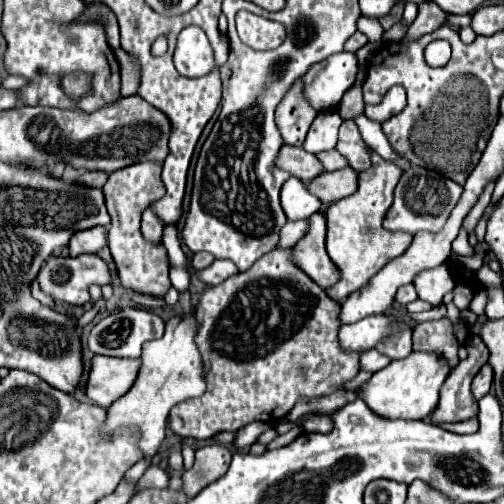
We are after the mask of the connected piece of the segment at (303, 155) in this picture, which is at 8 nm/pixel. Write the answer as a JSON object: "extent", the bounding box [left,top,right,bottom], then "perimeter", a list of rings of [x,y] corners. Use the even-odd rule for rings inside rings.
{"extent":[275,144,323,182],"perimeter":[[[287,144],[281,146],[281,152],[277,154],[275,162],[277,162],[277,168],[289,172],[291,176],[303,182],[309,182],[323,172],[323,166],[315,154],[309,154],[303,148],[289,148]]]}

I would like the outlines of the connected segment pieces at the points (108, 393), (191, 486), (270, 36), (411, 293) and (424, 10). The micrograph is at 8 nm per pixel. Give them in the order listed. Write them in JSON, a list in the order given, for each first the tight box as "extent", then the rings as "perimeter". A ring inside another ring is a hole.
[{"extent":[85,356,141,408],"perimeter":[[[95,356],[87,380],[87,390],[85,390],[87,396],[95,404],[109,408],[117,398],[121,398],[133,386],[139,366],[141,360]]]},{"extent":[183,444,232,496],"perimeter":[[[208,444],[199,448],[195,452],[195,464],[189,472],[183,472],[183,492],[189,496],[199,494],[209,482],[215,482],[219,476],[223,476],[227,471],[232,459],[232,453],[227,448],[223,448],[221,444]]]},{"extent":[237,10,285,50],"perimeter":[[[241,10],[237,14],[239,38],[253,50],[273,50],[285,40],[285,28],[279,22]]]},{"extent":[397,286,417,304],"perimeter":[[[405,286],[405,288],[399,288],[397,290],[397,302],[399,304],[409,304],[409,302],[413,302],[413,300],[417,300],[417,292],[415,292],[415,288],[413,286]]]},{"extent":[403,2,445,42],"perimeter":[[[421,2],[419,14],[417,14],[415,22],[409,26],[407,34],[403,36],[403,42],[419,40],[421,36],[435,32],[443,24],[445,24],[445,12],[435,2]]]}]

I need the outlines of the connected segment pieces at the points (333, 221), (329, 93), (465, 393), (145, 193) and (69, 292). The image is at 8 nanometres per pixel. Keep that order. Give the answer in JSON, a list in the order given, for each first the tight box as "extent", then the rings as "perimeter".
[{"extent":[325,150,413,302],"perimeter":[[[369,150],[369,154],[373,166],[357,174],[359,178],[357,192],[327,208],[327,254],[333,260],[333,264],[339,268],[341,280],[331,288],[327,288],[325,292],[337,302],[343,302],[357,288],[365,288],[371,276],[377,274],[389,260],[401,256],[413,240],[409,232],[391,232],[385,230],[381,224],[385,212],[393,202],[393,190],[403,170],[393,162],[387,162],[385,158],[377,156],[373,150]]]},{"extent":[303,52,357,112],"perimeter":[[[341,52],[329,56],[321,64],[313,64],[303,76],[305,96],[317,112],[339,106],[345,90],[349,90],[357,76],[357,56],[351,52]]]},{"extent":[431,336,489,424],"perimeter":[[[471,336],[467,342],[469,356],[467,360],[459,362],[451,374],[447,376],[445,384],[441,386],[439,404],[431,414],[431,424],[445,424],[445,422],[461,422],[471,416],[477,416],[477,402],[471,394],[471,382],[479,368],[487,362],[489,350],[479,336]]]},{"extent":[103,162,171,296],"perimeter":[[[149,162],[131,164],[129,168],[111,172],[103,186],[105,204],[113,218],[109,228],[109,248],[117,264],[121,284],[125,288],[153,296],[163,296],[171,286],[167,252],[163,244],[151,244],[141,234],[141,212],[149,206],[149,202],[165,194],[165,186],[161,182],[161,166],[163,164],[149,164]]]},{"extent":[37,254,111,306],"perimeter":[[[81,254],[77,258],[57,256],[57,258],[49,258],[45,262],[37,280],[41,284],[41,290],[45,294],[49,294],[53,300],[61,300],[61,302],[67,302],[73,306],[83,306],[85,302],[89,302],[89,286],[91,284],[99,284],[99,286],[109,284],[111,272],[109,272],[107,262],[103,258],[99,258],[97,254]]]}]

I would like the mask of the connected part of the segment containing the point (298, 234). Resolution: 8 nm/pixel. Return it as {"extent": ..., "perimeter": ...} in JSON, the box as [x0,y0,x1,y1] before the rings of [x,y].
{"extent":[277,220,307,248],"perimeter":[[[297,220],[297,222],[287,222],[281,228],[281,236],[277,242],[277,248],[291,248],[295,246],[307,232],[307,220]]]}

